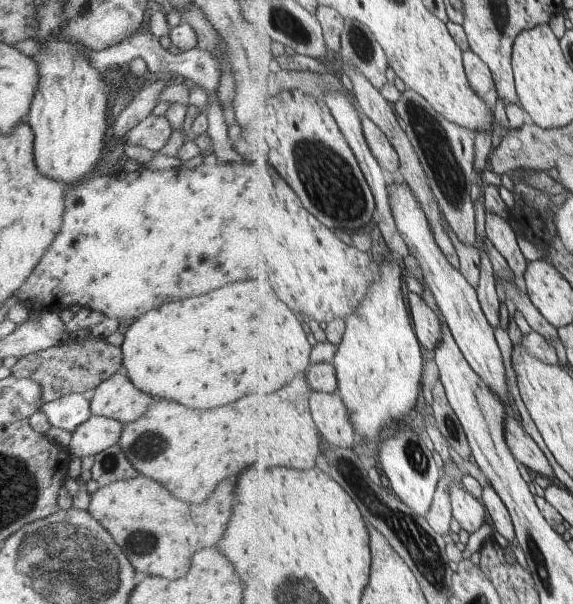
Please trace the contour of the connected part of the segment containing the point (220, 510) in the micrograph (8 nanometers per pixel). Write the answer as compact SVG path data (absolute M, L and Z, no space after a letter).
M139 474L132 479L99 487L89 496L86 511L125 552L131 566L141 574L155 574L171 580L189 570L193 552L215 546L223 536L231 516L233 478L219 482L215 492L203 504L185 504L163 490L159 482L145 480Z

